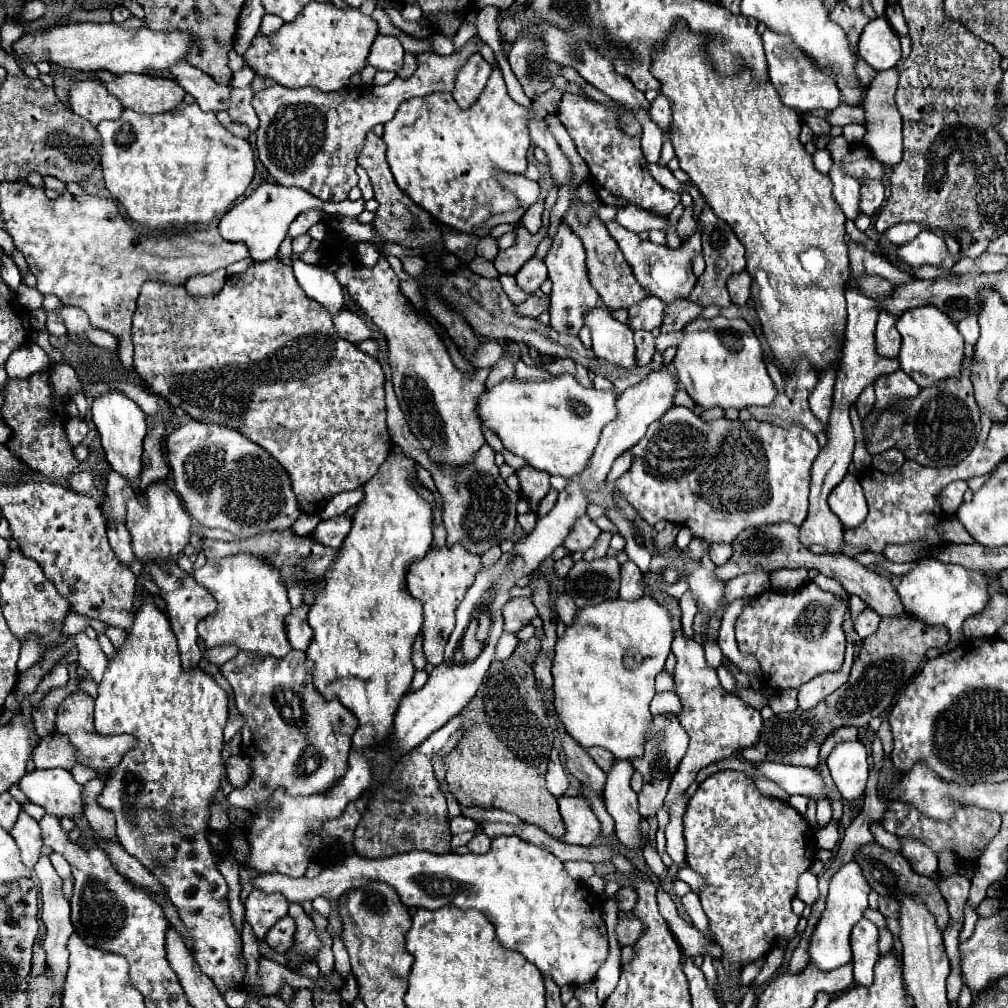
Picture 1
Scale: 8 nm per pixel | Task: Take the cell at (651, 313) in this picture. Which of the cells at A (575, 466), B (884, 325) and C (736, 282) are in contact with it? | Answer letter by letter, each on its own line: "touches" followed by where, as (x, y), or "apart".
A: apart
B: apart
C: apart

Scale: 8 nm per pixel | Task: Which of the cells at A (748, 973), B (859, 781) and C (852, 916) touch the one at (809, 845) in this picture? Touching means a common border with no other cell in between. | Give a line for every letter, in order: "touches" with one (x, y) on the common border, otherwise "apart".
A: touches (750, 963)
B: apart
C: apart

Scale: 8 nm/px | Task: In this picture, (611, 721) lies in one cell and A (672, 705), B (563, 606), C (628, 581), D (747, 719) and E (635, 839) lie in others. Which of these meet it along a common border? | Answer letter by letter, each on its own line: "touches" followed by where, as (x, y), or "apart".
A: touches (649, 705)
B: touches (573, 618)
C: touches (632, 600)
D: touches (674, 632)
E: touches (622, 758)

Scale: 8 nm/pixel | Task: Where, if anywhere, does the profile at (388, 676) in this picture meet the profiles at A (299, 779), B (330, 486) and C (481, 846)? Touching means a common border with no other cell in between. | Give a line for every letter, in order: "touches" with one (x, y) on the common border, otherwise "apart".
A: touches (331, 698)
B: touches (377, 470)
C: apart

